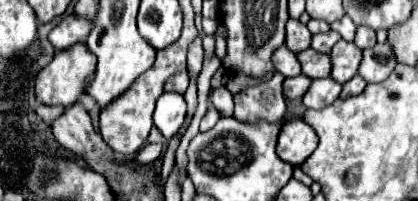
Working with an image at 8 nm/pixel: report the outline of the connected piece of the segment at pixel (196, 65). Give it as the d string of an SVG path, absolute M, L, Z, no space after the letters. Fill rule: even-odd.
M198 35L198 39L192 43L192 49L188 53L188 73L198 75L200 69L202 69L202 35Z

